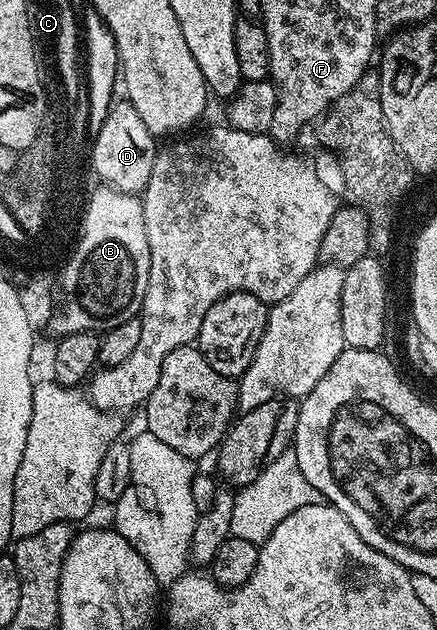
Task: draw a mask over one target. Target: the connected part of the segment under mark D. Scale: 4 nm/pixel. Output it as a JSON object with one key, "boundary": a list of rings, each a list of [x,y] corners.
{"boundary":[[[127,101],[113,102],[106,113],[101,131],[91,140],[90,161],[94,165],[92,173],[101,184],[113,187],[116,191],[125,191],[127,195],[143,192],[150,181],[150,169],[154,169],[154,157],[158,150],[157,136],[146,129],[138,109]]]}

